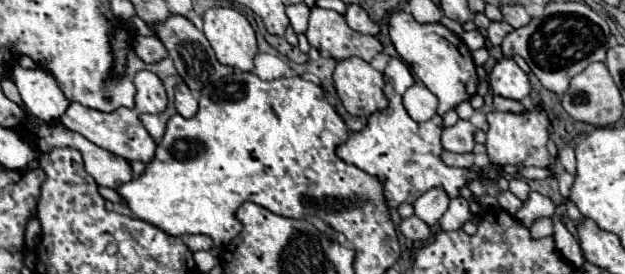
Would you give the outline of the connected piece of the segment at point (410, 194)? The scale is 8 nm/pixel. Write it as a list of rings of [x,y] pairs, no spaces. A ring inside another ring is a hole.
[[[391,59],[385,69],[385,95],[389,99],[389,107],[383,111],[377,111],[369,117],[367,125],[359,133],[351,133],[347,143],[337,149],[337,155],[367,171],[369,175],[375,175],[385,181],[385,197],[389,207],[399,207],[403,203],[415,203],[419,195],[425,191],[439,187],[449,197],[457,197],[463,187],[467,187],[473,179],[481,179],[481,171],[469,171],[469,169],[457,169],[449,167],[441,161],[441,133],[443,133],[443,117],[435,115],[433,119],[425,123],[413,121],[403,103],[401,97],[407,87],[415,83],[409,67],[401,59]]]

